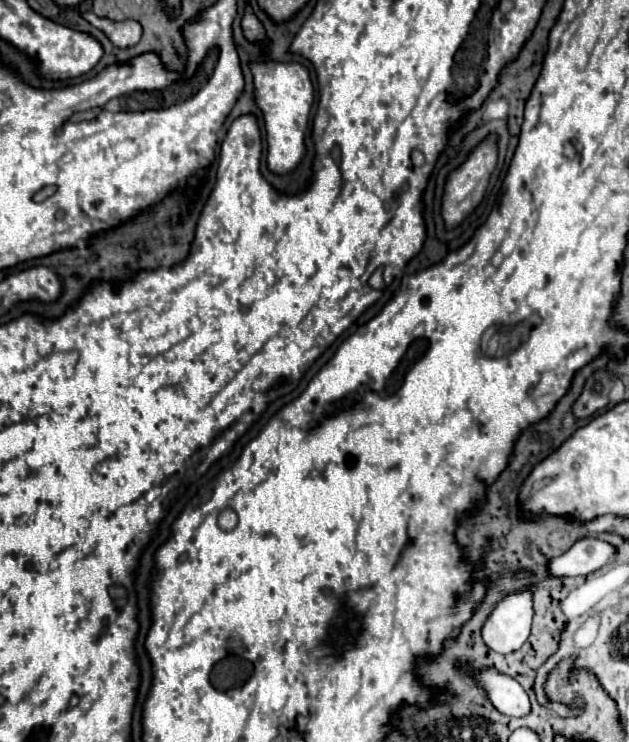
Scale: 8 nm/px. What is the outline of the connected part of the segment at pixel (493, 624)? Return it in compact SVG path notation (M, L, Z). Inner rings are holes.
M529 582L523 590L511 592L495 604L481 628L481 638L491 650L511 654L527 642L533 620L533 590L535 584Z

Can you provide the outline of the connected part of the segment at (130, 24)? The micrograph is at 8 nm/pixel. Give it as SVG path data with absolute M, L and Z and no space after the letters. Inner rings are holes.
M123 20L123 22L115 22L113 28L109 30L109 38L113 44L123 44L123 46L133 46L139 40L139 24L135 24L133 20Z

